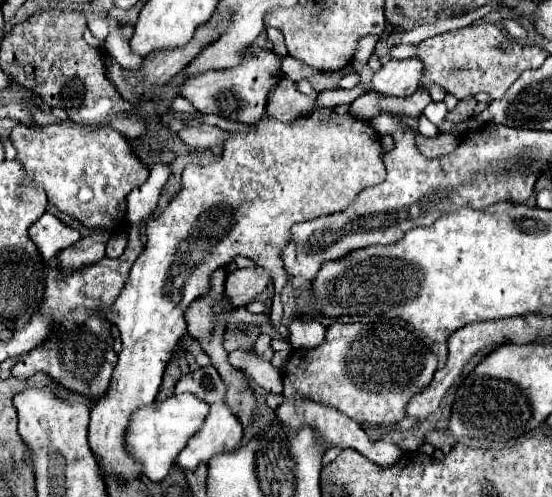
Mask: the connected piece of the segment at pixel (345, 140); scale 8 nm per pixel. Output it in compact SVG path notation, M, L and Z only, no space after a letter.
M335 106L335 110L317 108L309 116L301 116L289 124L277 122L273 118L263 118L255 124L251 132L231 132L231 136L223 144L221 160L217 164L189 164L185 168L181 190L175 194L169 206L153 218L153 222L147 220L145 234L149 230L149 242L145 244L141 256L135 260L129 272L129 280L125 282L119 298L107 308L83 308L69 314L75 324L85 324L91 316L103 316L121 332L123 350L113 370L113 380L105 396L101 396L91 408L89 422L91 450L99 460L103 460L103 464L107 464L107 468L111 468L111 472L115 472L115 476L123 476L123 480L139 478L139 468L135 468L135 460L131 460L127 452L123 452L123 432L127 428L127 420L135 408L155 402L163 370L173 358L183 334L187 332L185 310L209 292L213 272L227 266L235 256L247 256L253 262L271 268L275 277L274 292L280 292L285 286L284 277L287 275L279 254L289 244L291 226L319 216L343 212L353 204L355 196L363 188L381 184L383 180L385 166L379 132L369 126L369 122L345 112L341 106Z

